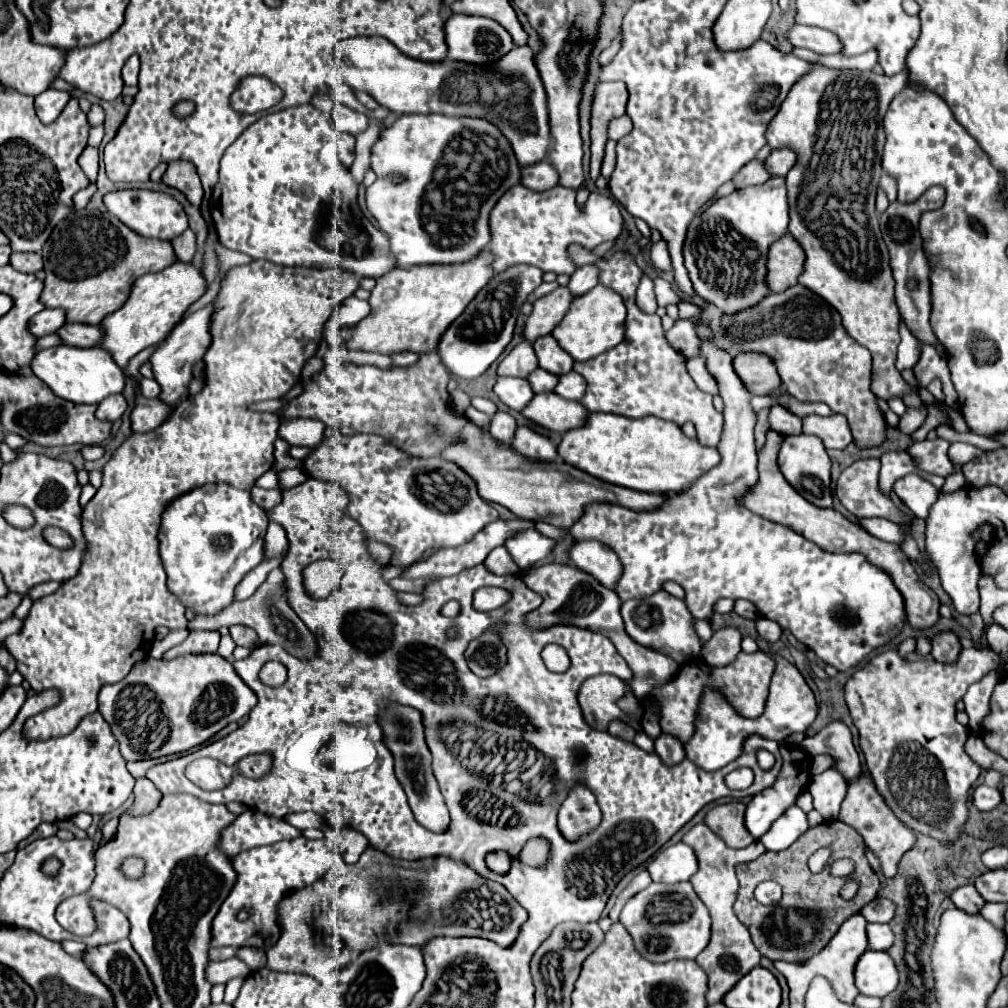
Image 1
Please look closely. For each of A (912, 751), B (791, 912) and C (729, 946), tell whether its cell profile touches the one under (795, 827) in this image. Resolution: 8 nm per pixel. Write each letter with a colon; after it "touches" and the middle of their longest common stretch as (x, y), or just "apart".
A: apart
B: touches (789, 845)
C: touches (762, 844)

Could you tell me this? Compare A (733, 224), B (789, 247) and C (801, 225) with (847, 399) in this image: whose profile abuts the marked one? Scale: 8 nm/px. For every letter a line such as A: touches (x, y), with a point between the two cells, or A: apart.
A: touches (743, 308)
B: touches (782, 291)
C: touches (846, 331)

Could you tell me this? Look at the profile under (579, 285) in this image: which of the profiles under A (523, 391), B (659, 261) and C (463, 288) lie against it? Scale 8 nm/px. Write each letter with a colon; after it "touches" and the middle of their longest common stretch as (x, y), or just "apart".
A: apart
B: apart
C: apart

